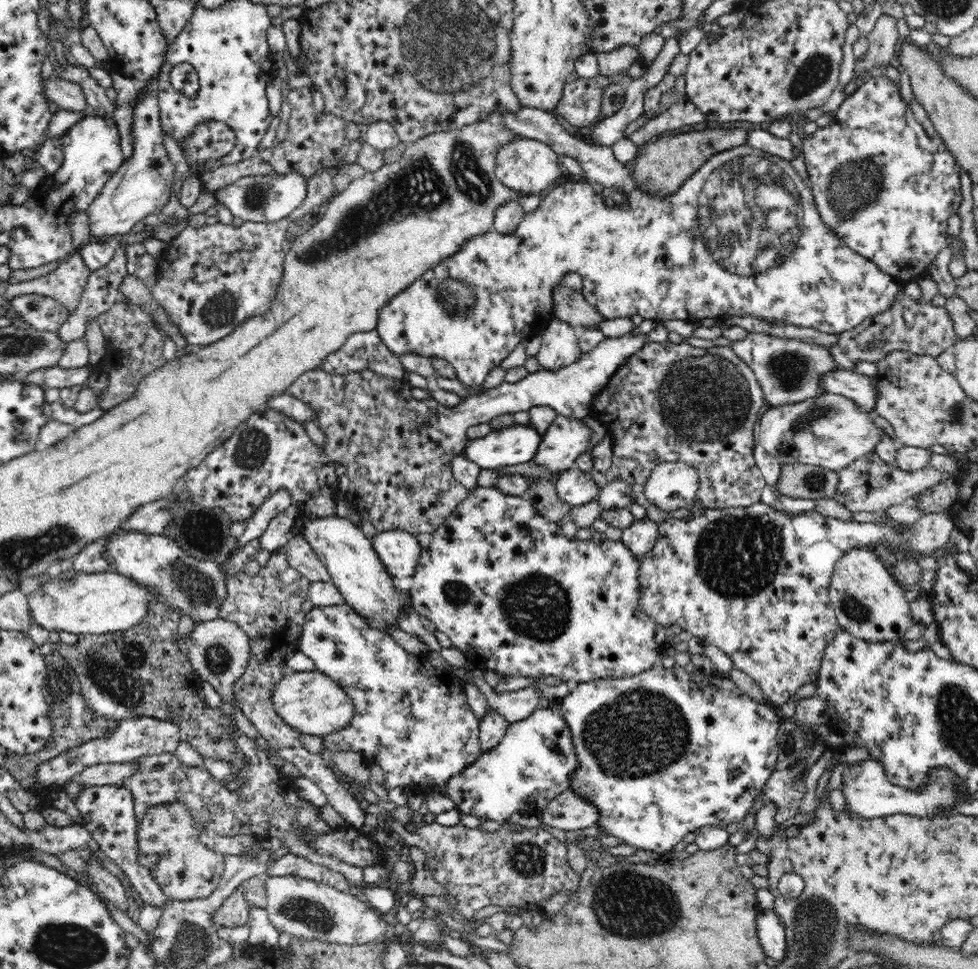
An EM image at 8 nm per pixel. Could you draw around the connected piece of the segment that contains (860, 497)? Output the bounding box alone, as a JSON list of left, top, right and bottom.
[833,450,949,512]

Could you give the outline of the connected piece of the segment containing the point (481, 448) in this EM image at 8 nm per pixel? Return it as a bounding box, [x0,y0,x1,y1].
[462,424,542,470]

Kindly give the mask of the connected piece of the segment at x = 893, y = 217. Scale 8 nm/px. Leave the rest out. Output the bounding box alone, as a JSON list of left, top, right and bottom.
[802,72,962,283]

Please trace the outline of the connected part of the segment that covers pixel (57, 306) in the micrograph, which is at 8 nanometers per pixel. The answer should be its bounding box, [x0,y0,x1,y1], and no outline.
[9,294,69,332]

